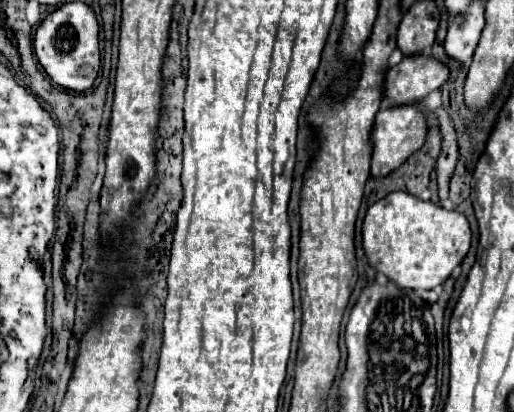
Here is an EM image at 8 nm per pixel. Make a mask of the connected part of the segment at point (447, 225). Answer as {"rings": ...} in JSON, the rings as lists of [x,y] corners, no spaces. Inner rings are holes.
{"rings":[[[392,192],[372,204],[366,212],[364,250],[374,270],[402,288],[432,290],[446,282],[452,270],[470,250],[470,226],[464,214],[444,210],[434,202],[424,202],[408,192]]]}

